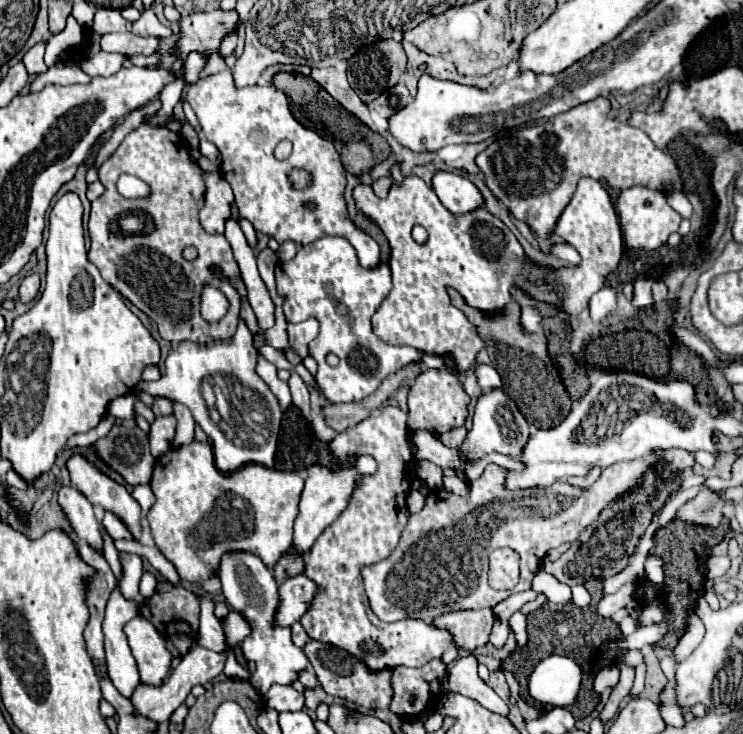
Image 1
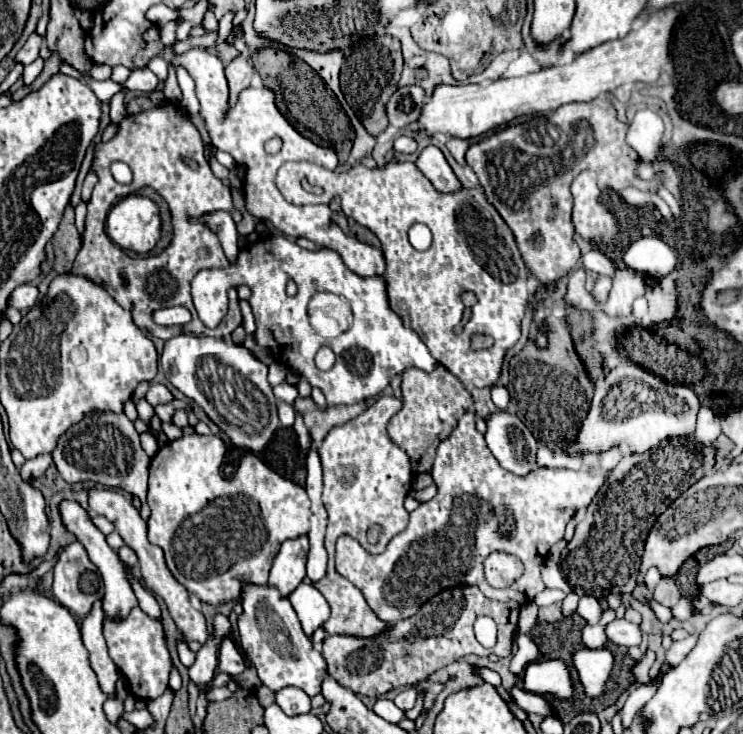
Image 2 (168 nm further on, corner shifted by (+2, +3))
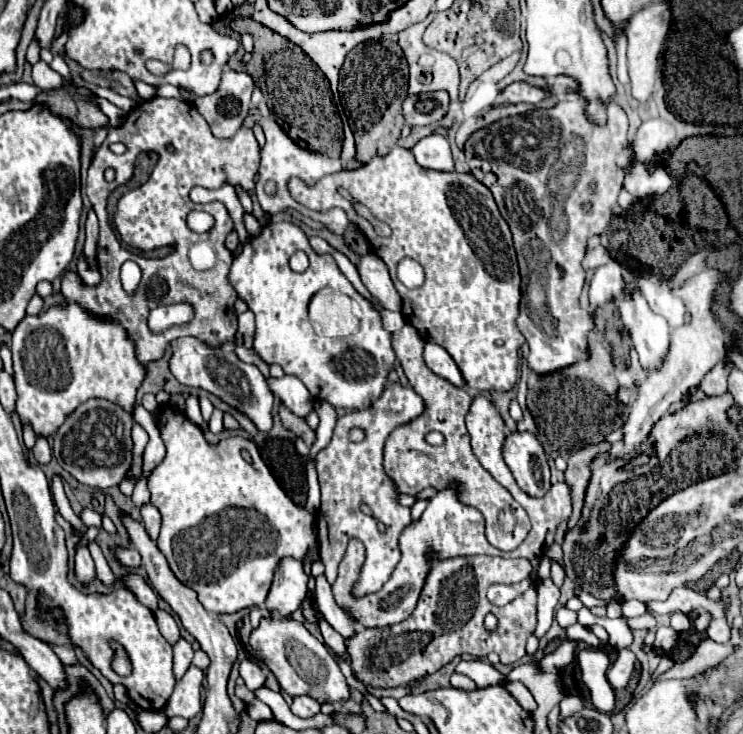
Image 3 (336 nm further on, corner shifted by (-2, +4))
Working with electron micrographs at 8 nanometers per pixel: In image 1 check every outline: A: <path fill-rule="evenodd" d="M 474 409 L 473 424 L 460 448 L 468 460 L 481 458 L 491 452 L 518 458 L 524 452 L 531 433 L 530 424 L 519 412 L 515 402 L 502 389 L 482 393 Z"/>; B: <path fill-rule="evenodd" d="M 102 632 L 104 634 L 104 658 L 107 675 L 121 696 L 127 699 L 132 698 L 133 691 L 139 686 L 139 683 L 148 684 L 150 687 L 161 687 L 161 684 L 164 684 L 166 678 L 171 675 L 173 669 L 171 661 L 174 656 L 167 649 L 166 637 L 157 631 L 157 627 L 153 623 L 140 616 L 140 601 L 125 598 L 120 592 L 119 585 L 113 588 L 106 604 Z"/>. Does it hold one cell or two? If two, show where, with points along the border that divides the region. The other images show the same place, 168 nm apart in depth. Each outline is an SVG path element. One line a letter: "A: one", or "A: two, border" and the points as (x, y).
A: one
B: two, border (139, 615), (135, 615), (123, 627), (123, 631), (128, 648), (136, 662), (141, 682)

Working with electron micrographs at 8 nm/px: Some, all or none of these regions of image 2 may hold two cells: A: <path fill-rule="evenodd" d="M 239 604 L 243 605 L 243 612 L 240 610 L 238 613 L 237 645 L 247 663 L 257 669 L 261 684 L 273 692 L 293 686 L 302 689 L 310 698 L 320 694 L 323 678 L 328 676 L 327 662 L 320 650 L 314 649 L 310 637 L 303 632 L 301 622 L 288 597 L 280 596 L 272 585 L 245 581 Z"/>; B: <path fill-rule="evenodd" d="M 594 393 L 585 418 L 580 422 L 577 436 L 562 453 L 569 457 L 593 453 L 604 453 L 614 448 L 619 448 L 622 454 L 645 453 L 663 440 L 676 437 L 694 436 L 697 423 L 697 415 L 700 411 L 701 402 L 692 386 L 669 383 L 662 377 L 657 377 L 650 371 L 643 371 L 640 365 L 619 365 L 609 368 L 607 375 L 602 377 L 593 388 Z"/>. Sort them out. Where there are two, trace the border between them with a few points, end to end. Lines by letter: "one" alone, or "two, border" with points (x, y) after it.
A: one
B: one

